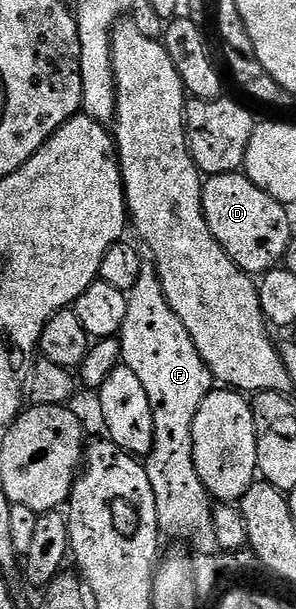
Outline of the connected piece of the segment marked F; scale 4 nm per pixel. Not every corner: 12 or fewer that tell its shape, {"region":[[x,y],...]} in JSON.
{"region":[[153,263],[128,293],[121,363],[152,402],[159,531],[220,550],[192,422],[215,387]]}

